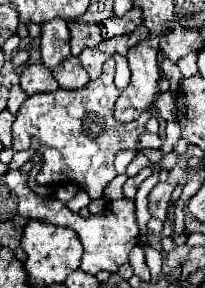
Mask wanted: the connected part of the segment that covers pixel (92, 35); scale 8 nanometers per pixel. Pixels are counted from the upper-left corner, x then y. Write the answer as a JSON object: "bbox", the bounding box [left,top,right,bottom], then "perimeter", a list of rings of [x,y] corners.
{"bbox":[68,22,102,56],"perimeter":[[[68,22],[72,40],[70,40],[70,48],[72,48],[72,56],[80,56],[80,52],[86,46],[98,46],[102,42],[102,34],[100,28],[96,24],[82,24],[82,22]]]}

